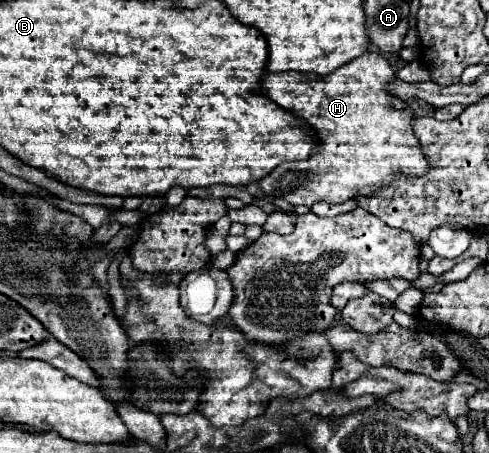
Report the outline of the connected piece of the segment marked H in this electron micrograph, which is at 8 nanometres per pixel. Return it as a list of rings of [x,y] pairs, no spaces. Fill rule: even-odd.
[[[369,51],[353,61],[349,61],[345,67],[339,67],[327,77],[311,75],[311,73],[267,73],[263,77],[265,95],[269,95],[277,105],[293,111],[297,117],[301,117],[321,139],[319,151],[309,161],[295,161],[295,163],[283,163],[273,169],[265,179],[259,181],[261,189],[267,195],[283,197],[291,205],[307,205],[325,201],[325,203],[345,203],[351,197],[359,195],[373,195],[381,187],[395,181],[395,175],[403,173],[407,177],[423,177],[429,173],[431,163],[423,155],[421,143],[413,133],[413,109],[399,99],[397,95],[391,95],[385,87],[393,83],[397,77],[393,65],[375,51]]]

